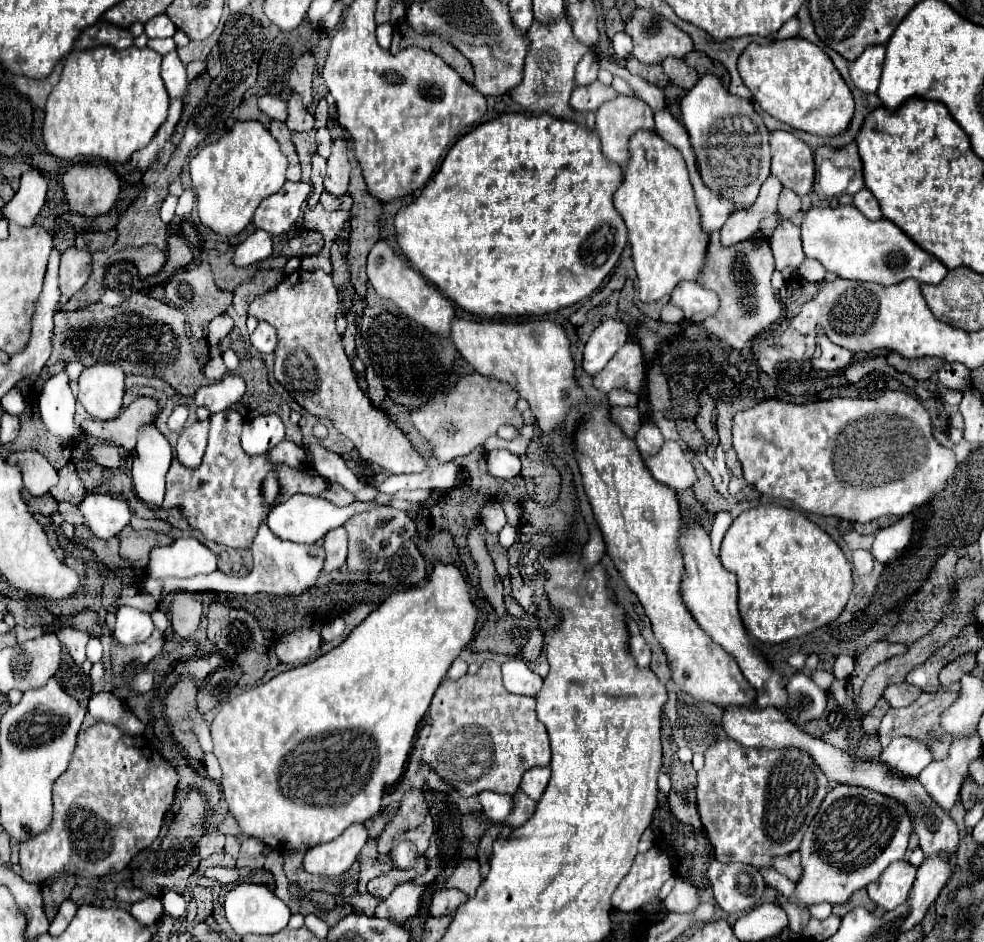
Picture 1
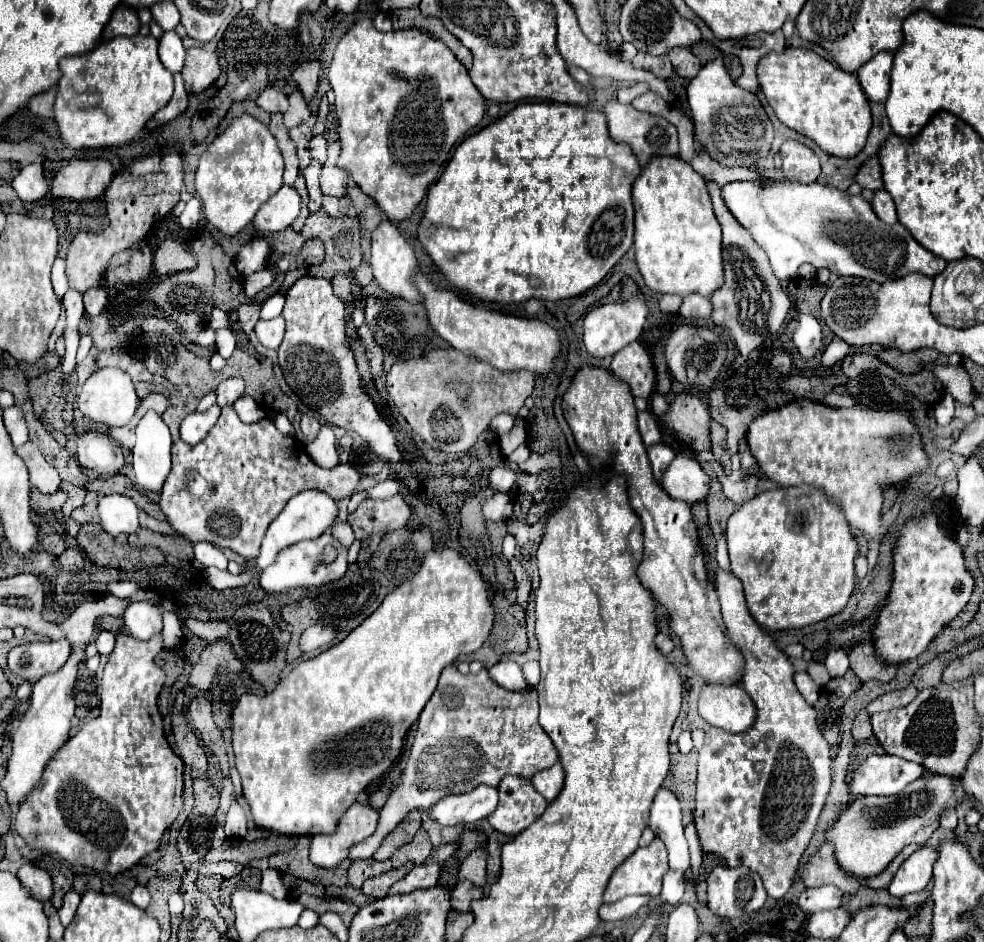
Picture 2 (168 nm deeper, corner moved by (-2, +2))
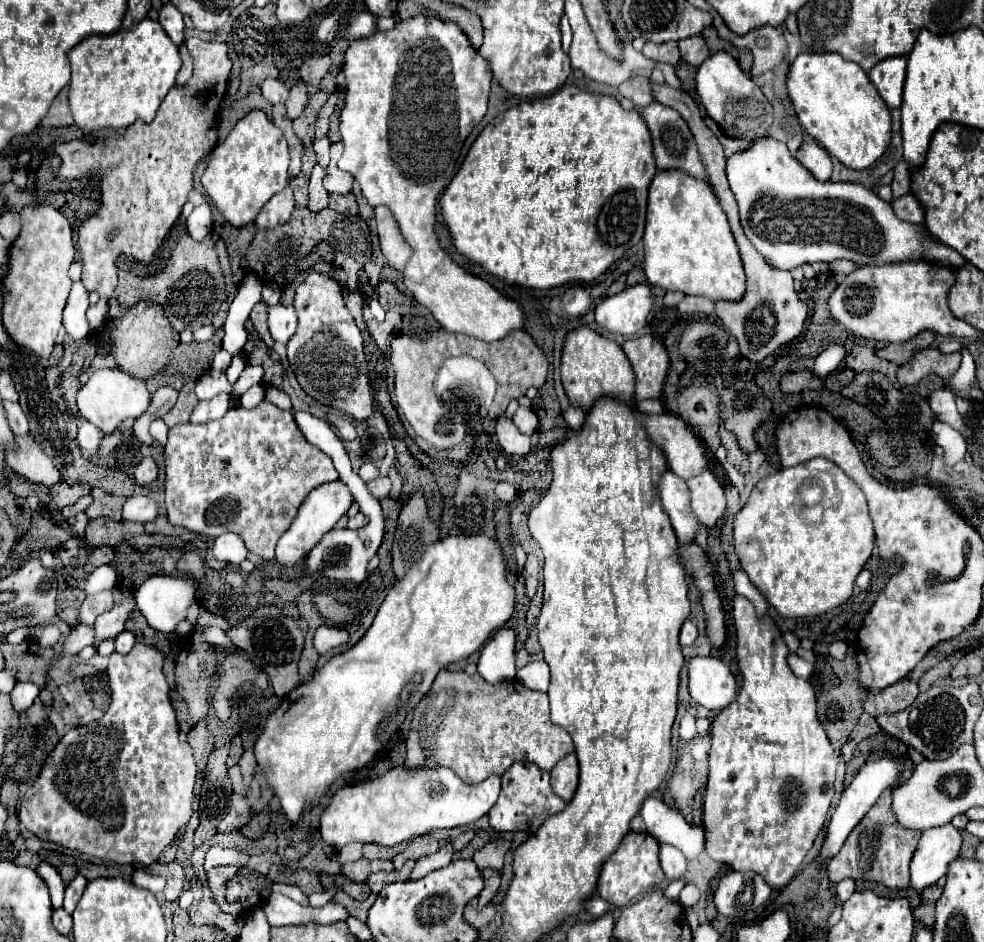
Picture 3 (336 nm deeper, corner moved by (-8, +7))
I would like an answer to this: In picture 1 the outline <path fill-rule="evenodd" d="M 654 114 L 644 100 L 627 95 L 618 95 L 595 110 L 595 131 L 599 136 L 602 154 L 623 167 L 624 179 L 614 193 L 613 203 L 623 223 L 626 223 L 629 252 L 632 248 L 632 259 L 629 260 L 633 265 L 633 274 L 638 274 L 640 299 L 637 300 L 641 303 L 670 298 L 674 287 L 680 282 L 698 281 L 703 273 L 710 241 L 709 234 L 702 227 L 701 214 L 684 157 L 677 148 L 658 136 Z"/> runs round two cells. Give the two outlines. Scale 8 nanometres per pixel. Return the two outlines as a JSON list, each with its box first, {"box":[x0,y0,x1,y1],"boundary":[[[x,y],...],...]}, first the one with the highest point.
[{"box":[595,95,655,167],"boundary":[[[618,95],[617,98],[610,99],[595,110],[595,131],[599,136],[602,154],[610,161],[625,167],[630,161],[630,139],[633,134],[640,130],[655,132],[655,112],[644,100]]]},{"box":[613,130,710,303],"boundary":[[[646,130],[633,134],[629,147],[630,161],[623,167],[624,179],[614,193],[613,203],[627,227],[629,252],[632,248],[632,259],[629,260],[633,265],[633,274],[638,274],[640,299],[637,300],[650,303],[670,298],[674,287],[682,281],[696,282],[701,278],[710,238],[702,227],[694,188],[682,153],[660,138],[658,133]]]}]

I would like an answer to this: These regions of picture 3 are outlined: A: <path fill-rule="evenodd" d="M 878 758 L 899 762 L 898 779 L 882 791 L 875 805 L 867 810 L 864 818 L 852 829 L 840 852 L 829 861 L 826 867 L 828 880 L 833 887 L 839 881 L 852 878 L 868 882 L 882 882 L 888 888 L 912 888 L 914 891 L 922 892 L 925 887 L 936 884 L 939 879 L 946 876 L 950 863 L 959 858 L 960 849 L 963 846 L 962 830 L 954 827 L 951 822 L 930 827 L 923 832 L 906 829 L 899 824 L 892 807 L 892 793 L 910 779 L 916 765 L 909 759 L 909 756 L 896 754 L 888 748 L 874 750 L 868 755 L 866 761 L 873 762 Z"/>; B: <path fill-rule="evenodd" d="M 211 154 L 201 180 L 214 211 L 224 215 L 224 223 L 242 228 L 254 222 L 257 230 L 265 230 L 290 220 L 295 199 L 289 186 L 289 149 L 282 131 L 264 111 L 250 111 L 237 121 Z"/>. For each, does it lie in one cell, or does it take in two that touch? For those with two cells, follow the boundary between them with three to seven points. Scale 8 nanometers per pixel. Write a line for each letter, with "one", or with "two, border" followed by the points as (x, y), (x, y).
A: two, border (922, 832), (909, 863), (910, 887)
B: two, border (288, 186), (277, 192), (258, 211), (258, 214), (252, 221)

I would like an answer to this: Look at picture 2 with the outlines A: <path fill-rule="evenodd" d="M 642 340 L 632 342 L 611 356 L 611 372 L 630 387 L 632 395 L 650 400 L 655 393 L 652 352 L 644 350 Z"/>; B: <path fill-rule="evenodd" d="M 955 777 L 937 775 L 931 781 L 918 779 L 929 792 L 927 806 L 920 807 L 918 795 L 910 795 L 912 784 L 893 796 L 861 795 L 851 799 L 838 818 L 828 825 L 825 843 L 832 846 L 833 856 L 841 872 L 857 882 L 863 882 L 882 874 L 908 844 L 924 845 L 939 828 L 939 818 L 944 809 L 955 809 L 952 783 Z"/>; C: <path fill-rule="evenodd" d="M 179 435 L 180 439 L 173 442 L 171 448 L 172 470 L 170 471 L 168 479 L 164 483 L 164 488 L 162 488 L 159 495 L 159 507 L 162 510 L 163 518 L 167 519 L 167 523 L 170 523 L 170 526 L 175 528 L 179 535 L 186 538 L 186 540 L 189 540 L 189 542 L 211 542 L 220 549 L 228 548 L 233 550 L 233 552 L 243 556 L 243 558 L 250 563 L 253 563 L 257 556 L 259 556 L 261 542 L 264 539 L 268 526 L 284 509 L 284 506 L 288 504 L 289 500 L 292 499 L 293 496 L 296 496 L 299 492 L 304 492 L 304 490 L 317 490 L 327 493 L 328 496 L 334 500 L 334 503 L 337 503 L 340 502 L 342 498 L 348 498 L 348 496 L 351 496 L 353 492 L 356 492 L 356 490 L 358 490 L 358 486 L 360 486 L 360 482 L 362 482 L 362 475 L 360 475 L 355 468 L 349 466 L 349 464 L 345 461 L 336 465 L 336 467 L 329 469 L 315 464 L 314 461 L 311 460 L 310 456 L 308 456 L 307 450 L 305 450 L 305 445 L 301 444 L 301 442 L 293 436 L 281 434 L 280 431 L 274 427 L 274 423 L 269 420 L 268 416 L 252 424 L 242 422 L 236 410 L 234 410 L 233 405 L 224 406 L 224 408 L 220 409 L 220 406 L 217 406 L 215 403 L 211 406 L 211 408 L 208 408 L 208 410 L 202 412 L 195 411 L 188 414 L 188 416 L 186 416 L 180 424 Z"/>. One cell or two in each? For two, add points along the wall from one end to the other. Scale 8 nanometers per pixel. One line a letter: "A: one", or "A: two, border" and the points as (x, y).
A: one
B: one
C: two, border (221, 409), (213, 426), (198, 443), (190, 446), (180, 439)

